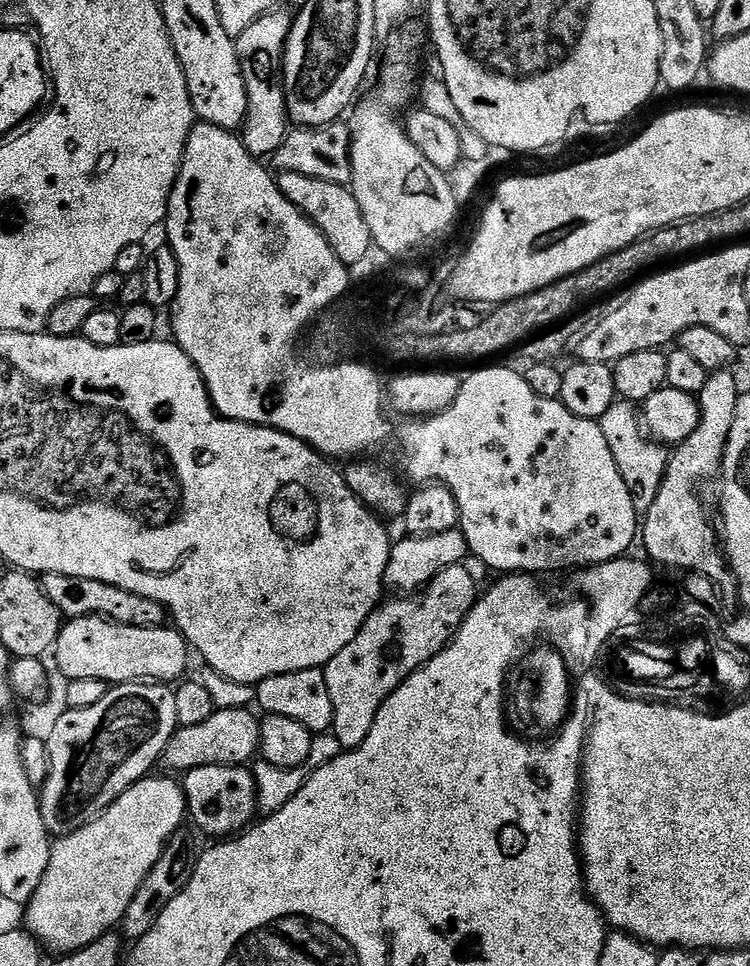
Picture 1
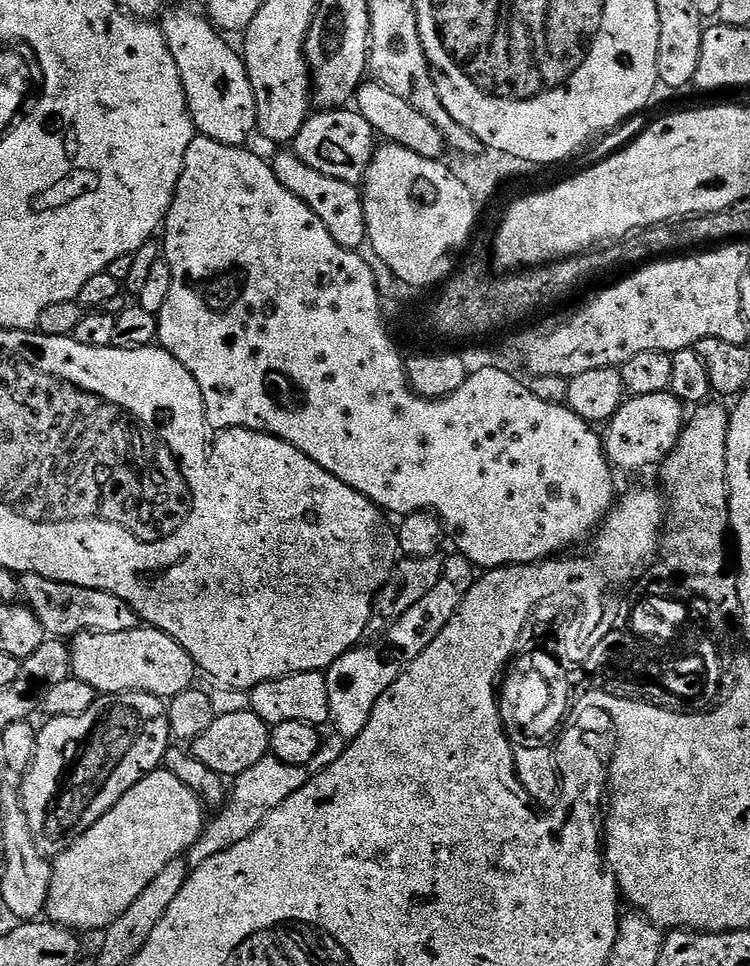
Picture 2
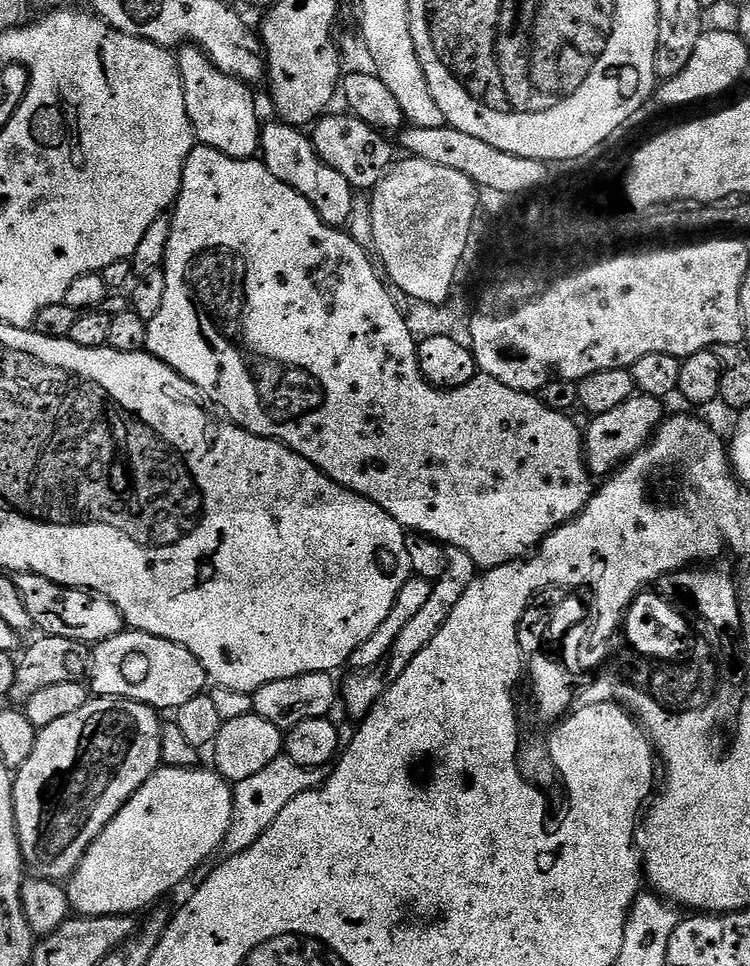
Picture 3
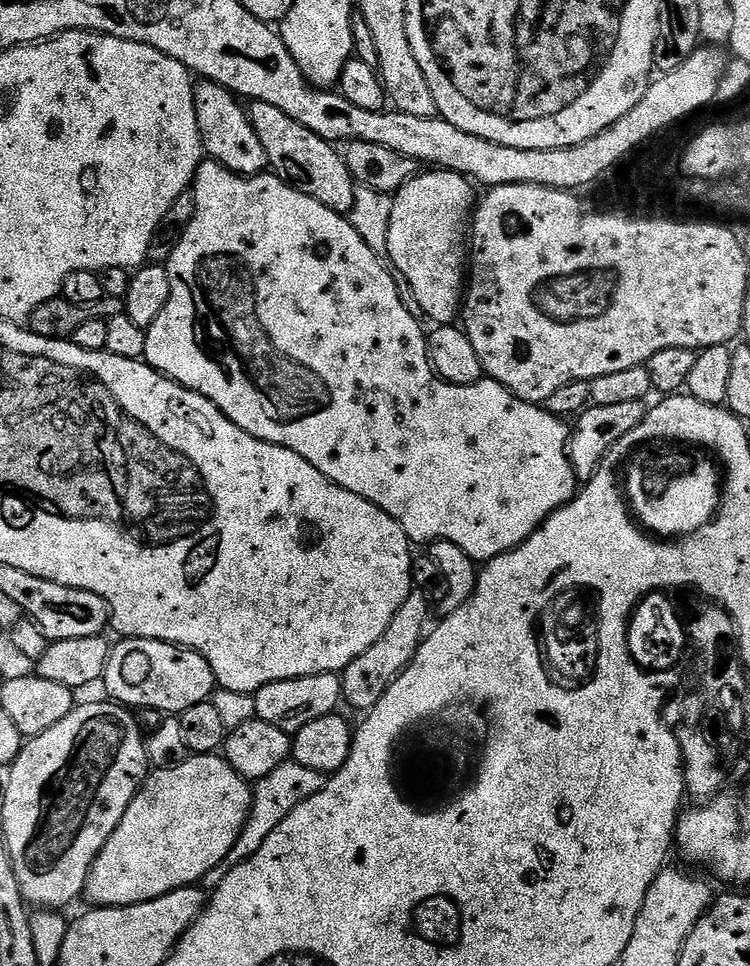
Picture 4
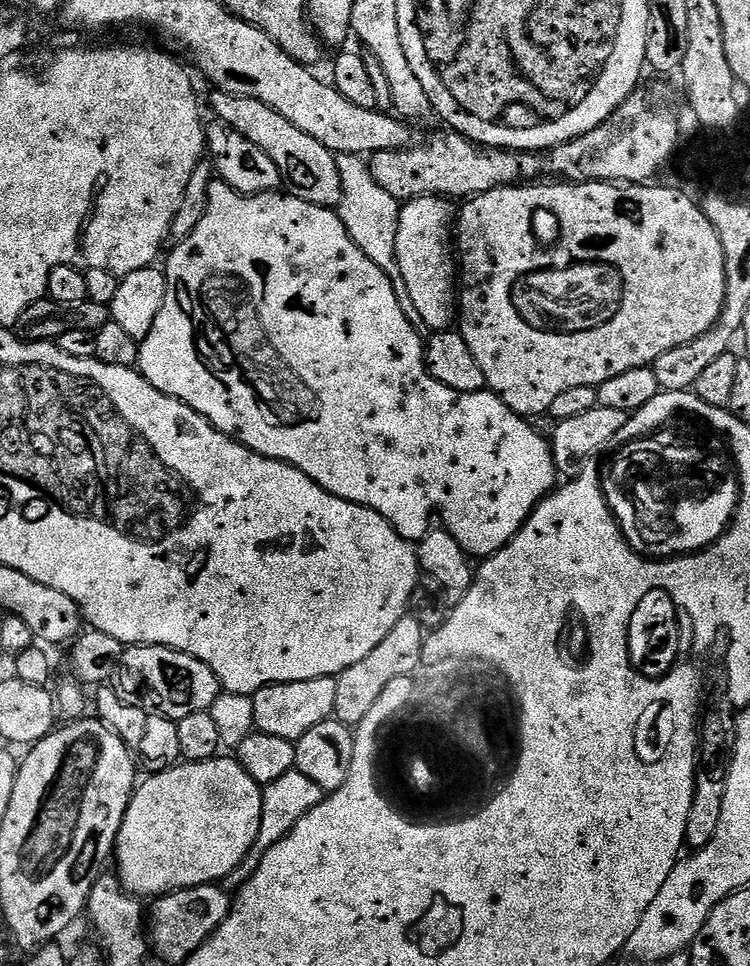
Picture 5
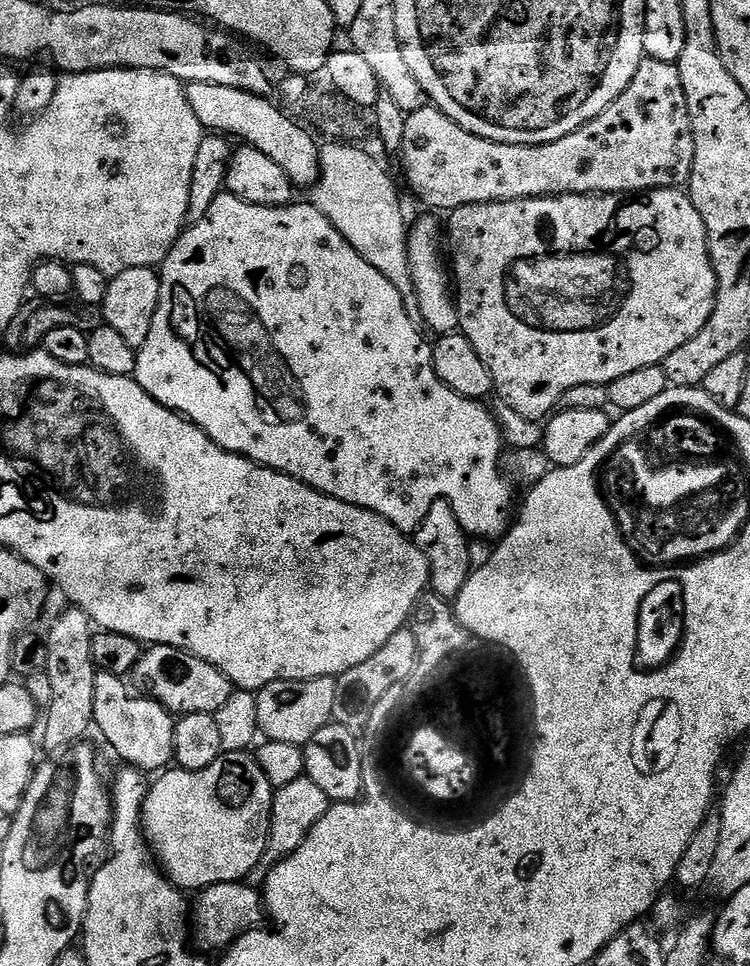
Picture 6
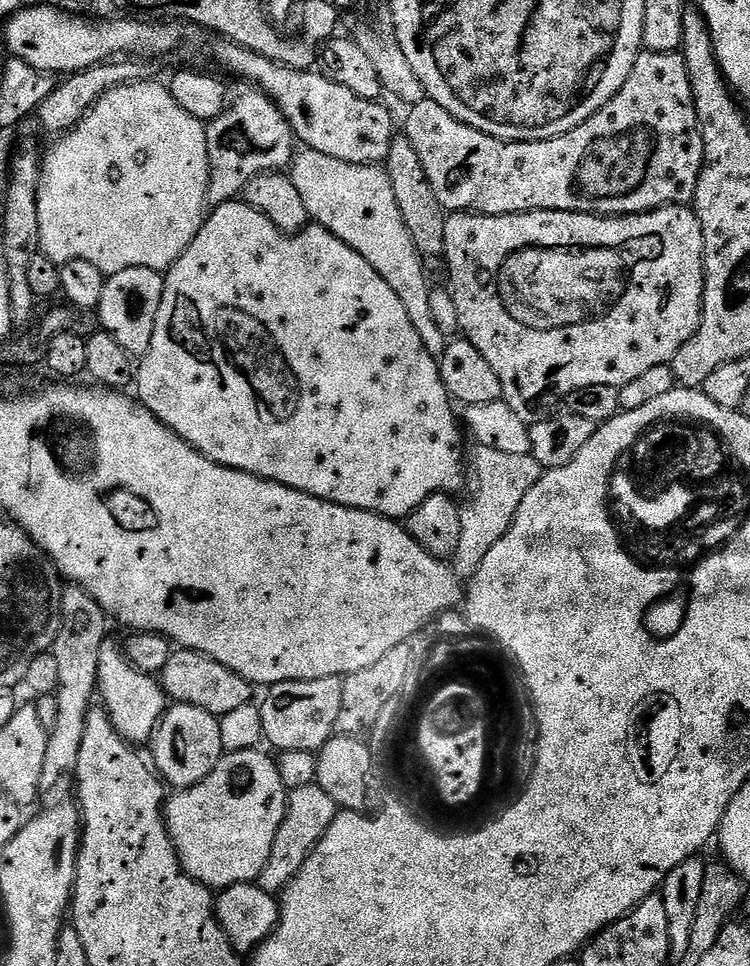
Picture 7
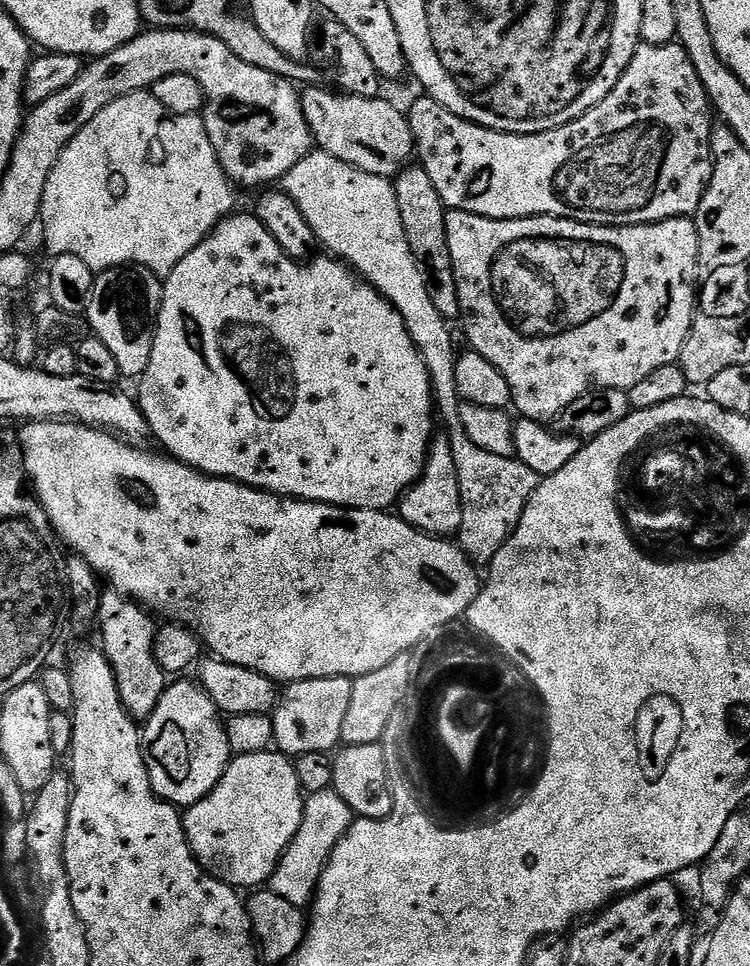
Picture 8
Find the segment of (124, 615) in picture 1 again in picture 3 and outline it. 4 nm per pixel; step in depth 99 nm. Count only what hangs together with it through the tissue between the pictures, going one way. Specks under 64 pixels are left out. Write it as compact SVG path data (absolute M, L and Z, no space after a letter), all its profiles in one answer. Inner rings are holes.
M18 572L14 576L18 586L18 594L22 594L22 603L30 614L33 625L45 636L58 638L74 638L78 642L95 646L106 638L114 638L125 631L124 616L106 598L97 592L87 592L84 588L71 588L50 582L50 578L39 576L33 572Z

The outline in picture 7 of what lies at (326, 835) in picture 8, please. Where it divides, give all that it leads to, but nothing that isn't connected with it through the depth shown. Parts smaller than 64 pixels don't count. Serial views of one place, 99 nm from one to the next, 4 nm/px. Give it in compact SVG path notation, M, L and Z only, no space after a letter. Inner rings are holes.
M316 783L291 789L288 794L288 809L284 815L284 821L274 838L270 858L266 866L262 866L262 874L258 881L260 887L273 894L283 893L298 874L298 870L302 870L306 858L314 850L322 834L326 834L330 822L334 822L337 811L334 798L330 798L330 794L326 794L326 790L322 790L322 786Z

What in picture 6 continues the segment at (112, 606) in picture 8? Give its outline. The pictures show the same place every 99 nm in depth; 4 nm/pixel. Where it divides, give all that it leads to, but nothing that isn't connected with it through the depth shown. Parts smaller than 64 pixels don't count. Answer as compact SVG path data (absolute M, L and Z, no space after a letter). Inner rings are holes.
M97 671L94 678L95 731L104 735L105 742L124 759L125 765L138 768L145 774L159 773L174 760L176 726L173 713L167 712L160 703L143 694L128 693L120 684L123 683L110 682L107 672Z

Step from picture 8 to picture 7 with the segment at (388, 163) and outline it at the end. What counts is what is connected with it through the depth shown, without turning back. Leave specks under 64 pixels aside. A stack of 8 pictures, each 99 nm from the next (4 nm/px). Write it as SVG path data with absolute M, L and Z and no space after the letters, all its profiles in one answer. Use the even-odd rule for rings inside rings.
M223 38L213 39L212 60L224 72L240 76L249 85L265 92L282 110L288 125L292 127L295 139L304 143L305 149L318 154L330 154L351 164L383 165L390 154L392 137L392 116L383 108L383 103L358 98L346 86L338 86L320 70L283 68L254 50L246 50Z

